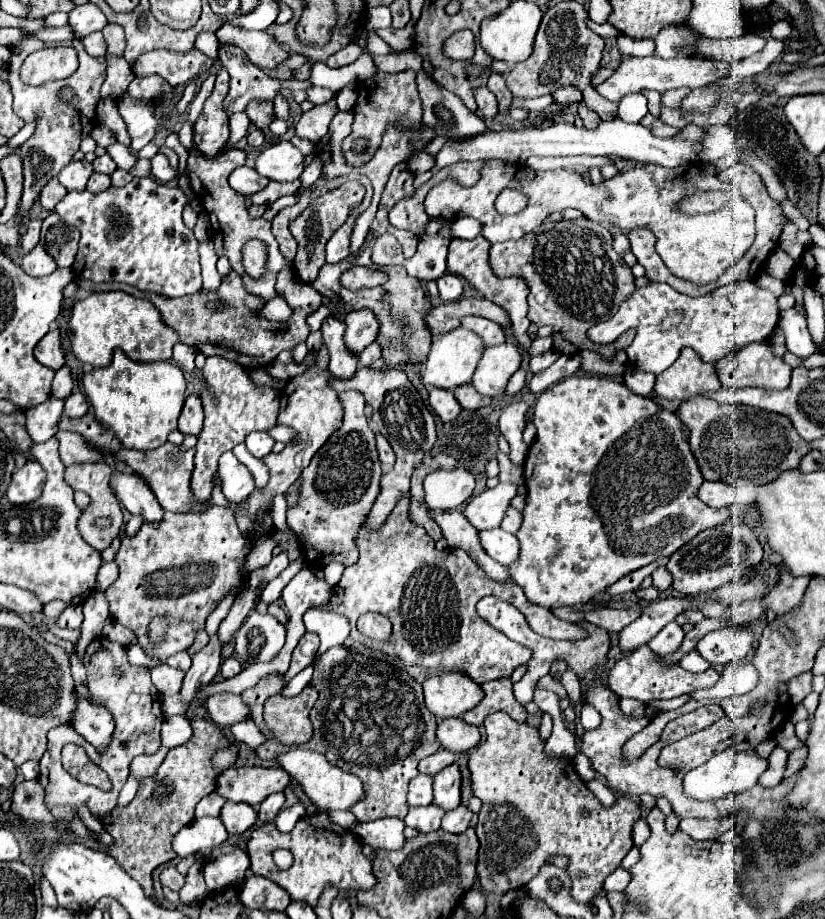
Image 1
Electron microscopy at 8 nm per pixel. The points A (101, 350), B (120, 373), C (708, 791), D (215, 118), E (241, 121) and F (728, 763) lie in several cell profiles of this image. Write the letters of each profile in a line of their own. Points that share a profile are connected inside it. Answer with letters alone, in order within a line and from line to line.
A
B
C F
D
E

